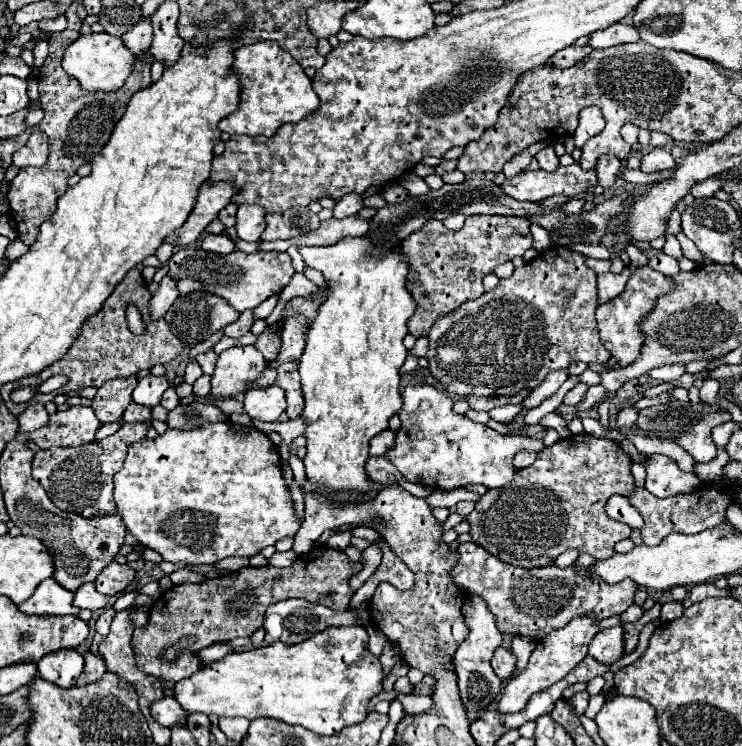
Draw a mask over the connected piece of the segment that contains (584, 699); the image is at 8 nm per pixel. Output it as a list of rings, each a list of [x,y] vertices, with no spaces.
[[[582,691],[582,693],[576,693],[572,699],[568,699],[568,703],[574,707],[574,711],[578,713],[578,715],[584,715],[584,711],[586,711],[586,705],[588,705],[588,693],[586,691]]]

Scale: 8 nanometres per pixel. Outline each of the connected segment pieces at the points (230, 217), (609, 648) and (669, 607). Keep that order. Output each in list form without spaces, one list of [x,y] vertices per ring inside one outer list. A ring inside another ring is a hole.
[[[230,203],[228,207],[224,207],[224,209],[220,211],[220,221],[224,223],[226,229],[234,227],[234,223],[236,223],[236,209],[238,209],[238,205]]]
[[[610,627],[600,631],[590,643],[590,655],[600,663],[614,665],[624,655],[624,639],[622,639],[622,627]]]
[[[678,601],[664,603],[664,605],[662,605],[662,615],[660,615],[660,621],[662,621],[662,623],[674,621],[674,619],[678,619],[682,613],[684,613],[684,605],[682,605],[682,603],[678,603]]]

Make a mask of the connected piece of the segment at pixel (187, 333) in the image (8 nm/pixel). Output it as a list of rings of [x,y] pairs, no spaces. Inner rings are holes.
[[[202,291],[198,293],[188,293],[188,295],[180,295],[172,307],[168,309],[168,313],[164,315],[170,331],[184,343],[188,345],[196,345],[200,341],[206,341],[212,333],[224,329],[226,325],[234,323],[240,317],[240,313],[228,305],[226,299],[220,299],[218,295],[206,295]]]

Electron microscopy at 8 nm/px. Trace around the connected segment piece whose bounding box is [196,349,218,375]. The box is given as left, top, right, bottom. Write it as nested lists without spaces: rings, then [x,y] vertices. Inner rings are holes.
[[[210,349],[210,351],[202,353],[202,355],[198,355],[198,357],[196,357],[196,361],[198,361],[198,363],[200,363],[200,367],[204,369],[204,373],[212,375],[214,365],[216,365],[216,361],[218,361],[218,355],[216,355],[216,353]]]

